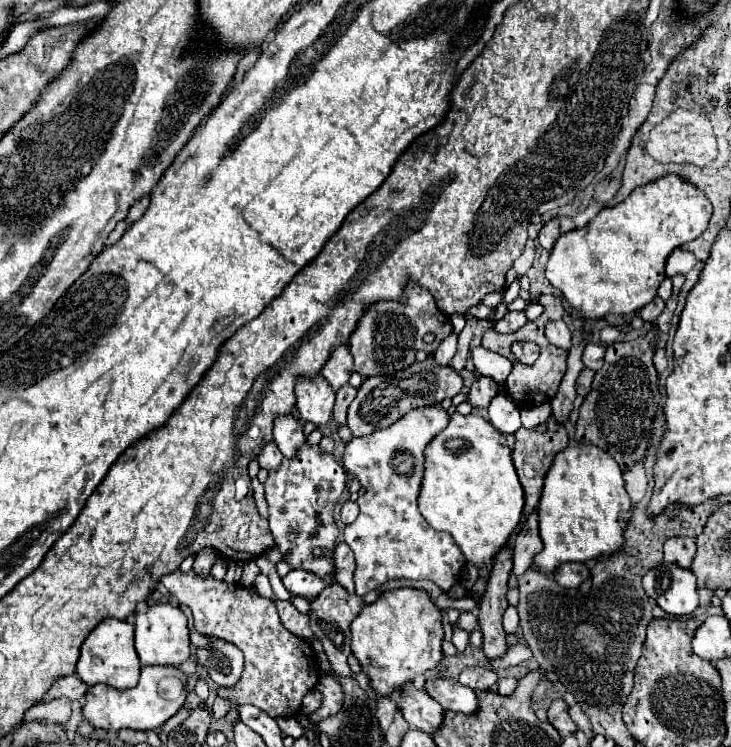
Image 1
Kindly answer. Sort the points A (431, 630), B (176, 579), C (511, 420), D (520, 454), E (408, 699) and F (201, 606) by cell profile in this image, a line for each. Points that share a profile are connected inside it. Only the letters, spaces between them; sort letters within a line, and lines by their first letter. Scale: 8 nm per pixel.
A
B F
C
D
E

